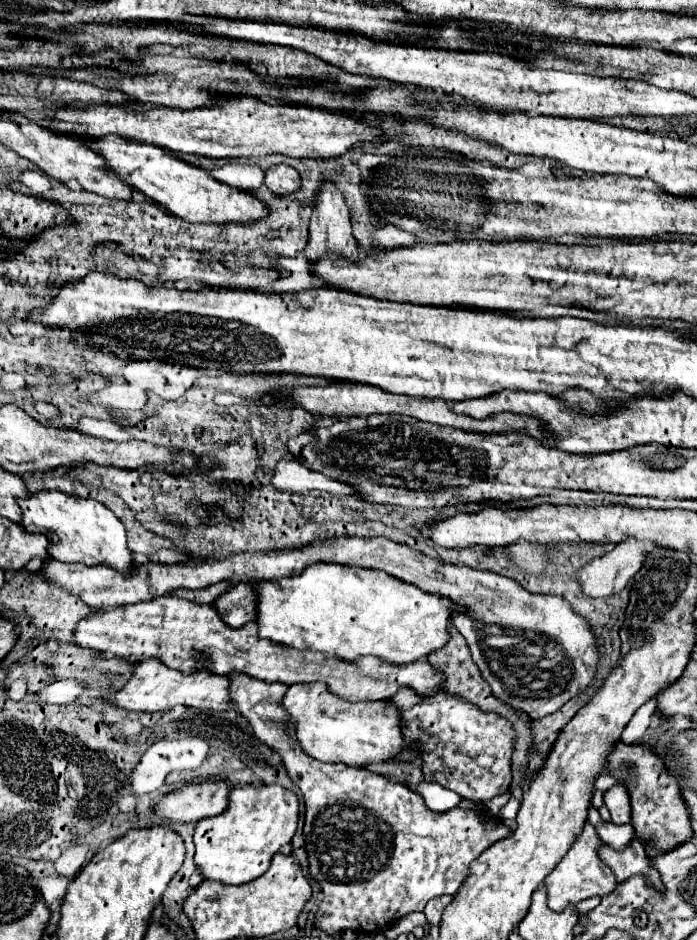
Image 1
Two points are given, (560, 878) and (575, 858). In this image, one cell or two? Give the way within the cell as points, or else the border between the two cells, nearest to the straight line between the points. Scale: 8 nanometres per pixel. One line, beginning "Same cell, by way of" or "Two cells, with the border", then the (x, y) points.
Same cell, by way of (571, 869)

